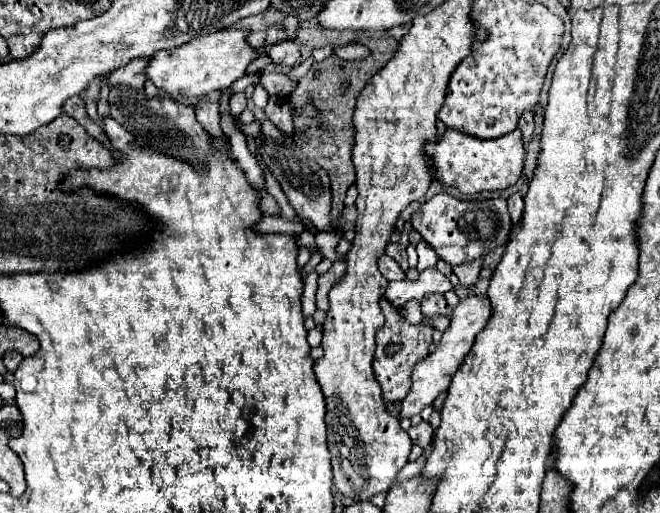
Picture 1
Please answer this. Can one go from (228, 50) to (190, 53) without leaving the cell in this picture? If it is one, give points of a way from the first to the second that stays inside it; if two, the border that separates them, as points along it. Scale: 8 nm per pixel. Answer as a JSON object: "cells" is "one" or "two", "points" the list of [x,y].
{"cells":"one","points":[[209,53]]}

